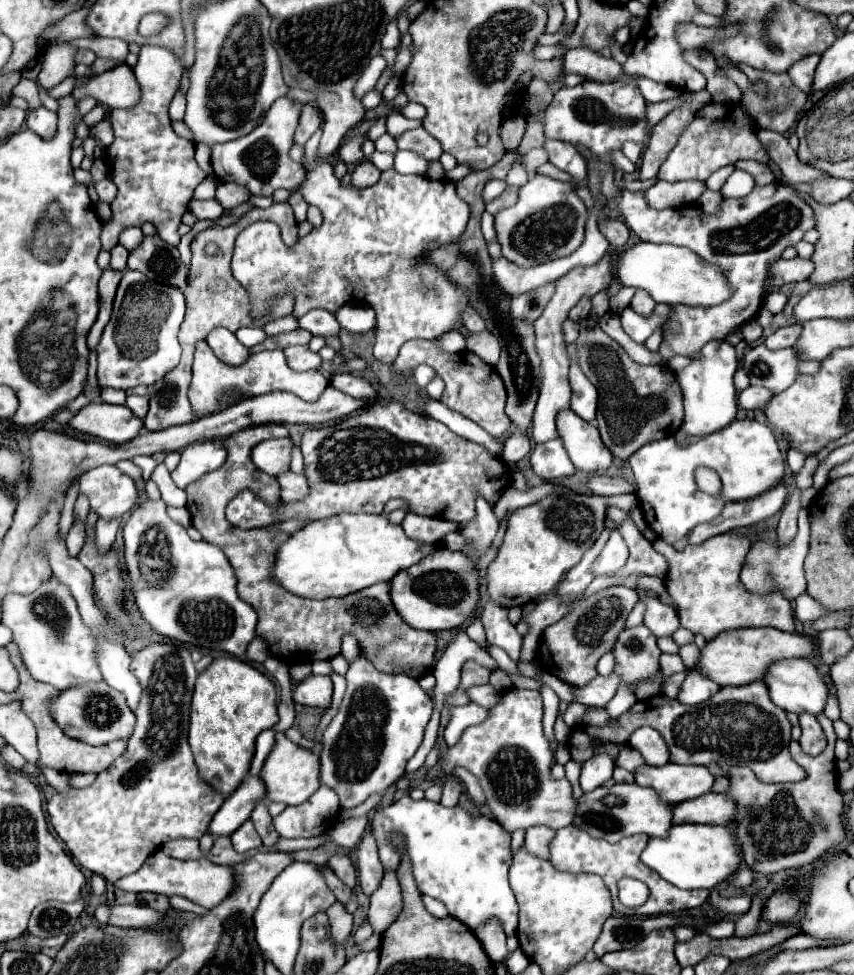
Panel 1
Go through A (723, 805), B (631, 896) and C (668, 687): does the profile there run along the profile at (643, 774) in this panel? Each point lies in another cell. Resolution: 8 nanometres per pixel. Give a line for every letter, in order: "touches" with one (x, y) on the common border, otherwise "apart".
A: touches (691, 798)
B: apart
C: apart

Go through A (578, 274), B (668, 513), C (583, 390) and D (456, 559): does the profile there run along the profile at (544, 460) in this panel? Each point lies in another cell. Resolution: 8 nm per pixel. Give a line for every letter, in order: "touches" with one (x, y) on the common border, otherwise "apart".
A: touches (547, 440)
B: apart
C: apart
D: apart

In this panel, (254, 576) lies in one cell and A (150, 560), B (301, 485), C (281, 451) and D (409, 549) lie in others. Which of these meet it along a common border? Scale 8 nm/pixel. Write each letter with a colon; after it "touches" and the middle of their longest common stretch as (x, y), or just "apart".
A: touches (236, 582)
B: touches (278, 487)
C: touches (253, 448)
D: touches (300, 595)

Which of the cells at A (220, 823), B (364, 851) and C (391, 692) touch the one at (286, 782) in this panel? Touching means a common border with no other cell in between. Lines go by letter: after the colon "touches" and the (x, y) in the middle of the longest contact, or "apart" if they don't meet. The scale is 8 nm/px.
A: touches (265, 786)
B: apart
C: touches (319, 768)

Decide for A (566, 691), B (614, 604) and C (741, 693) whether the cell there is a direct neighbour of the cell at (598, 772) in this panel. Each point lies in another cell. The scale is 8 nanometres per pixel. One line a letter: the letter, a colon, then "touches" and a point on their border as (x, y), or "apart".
A: apart
B: apart
C: touches (600, 753)

